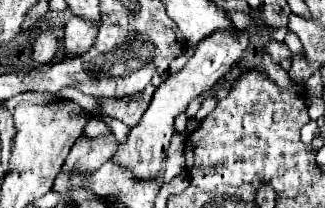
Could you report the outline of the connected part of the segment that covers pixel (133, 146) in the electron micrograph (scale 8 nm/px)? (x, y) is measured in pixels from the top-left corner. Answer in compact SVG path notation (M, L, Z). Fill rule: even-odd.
M216 31L208 37L204 37L198 45L196 45L196 53L190 57L190 61L174 75L170 75L154 93L152 103L148 107L148 111L144 113L144 117L140 119L140 123L136 127L130 129L130 135L126 139L126 143L118 145L116 157L112 157L112 161L120 167L126 167L132 171L134 179L138 181L150 181L156 179L166 163L166 149L170 145L170 137L174 133L174 119L180 111L184 111L188 107L188 103L206 93L214 83L218 83L228 71L230 67L240 59L240 55L244 53L244 49L248 47L250 37L246 33L240 33L238 39L234 39L228 31Z

